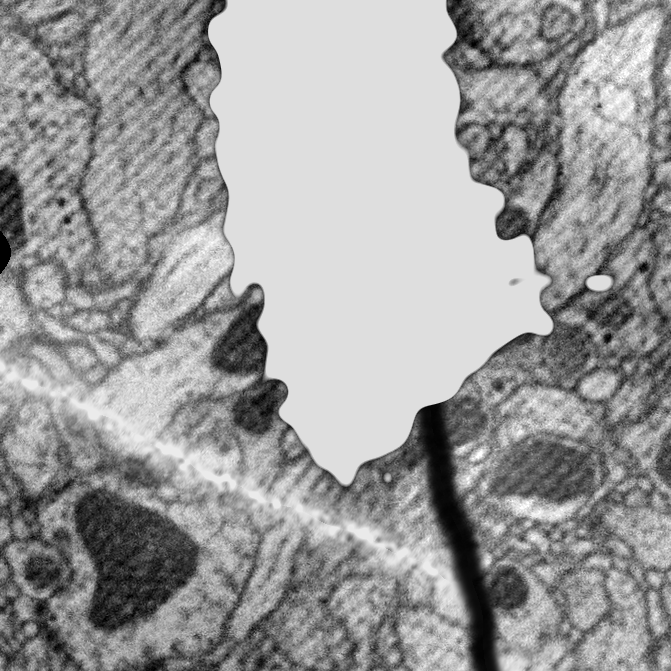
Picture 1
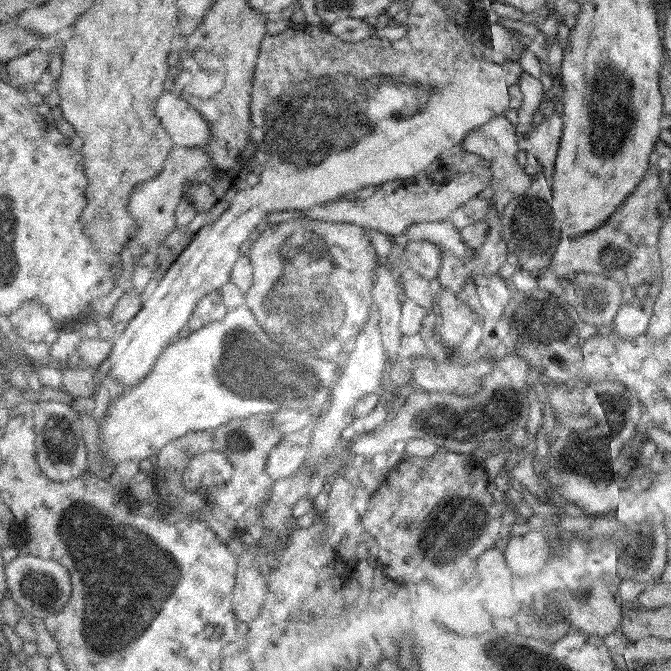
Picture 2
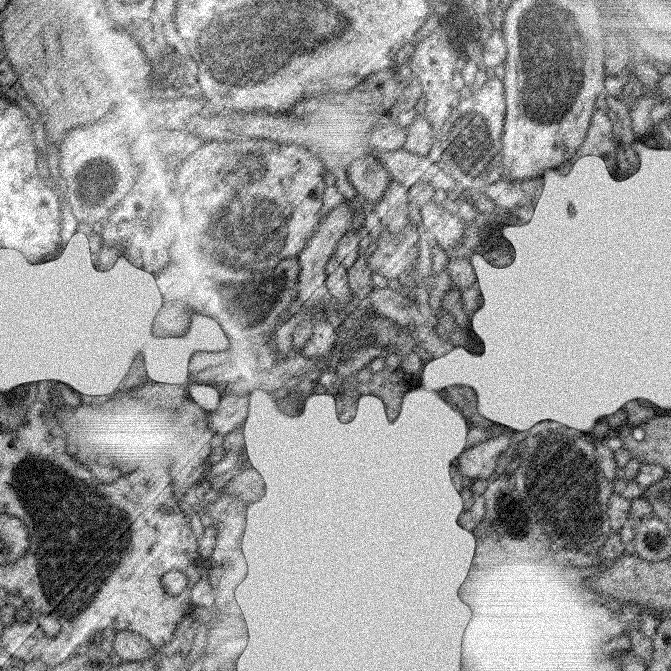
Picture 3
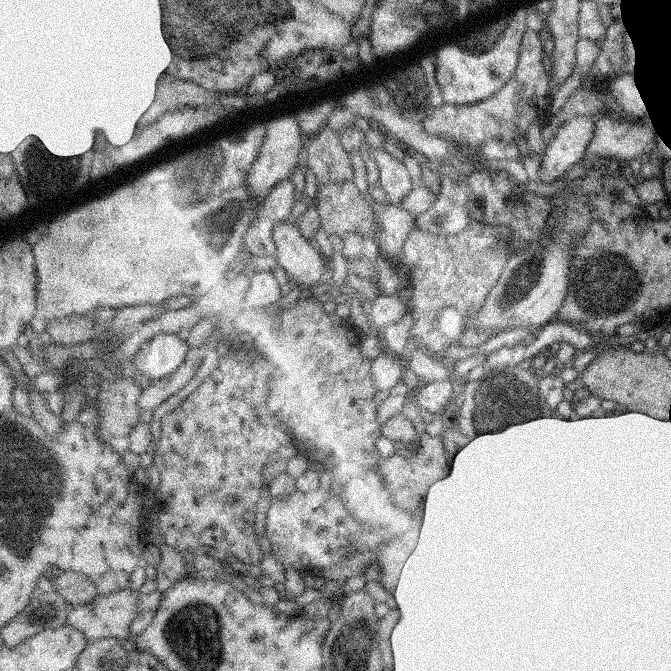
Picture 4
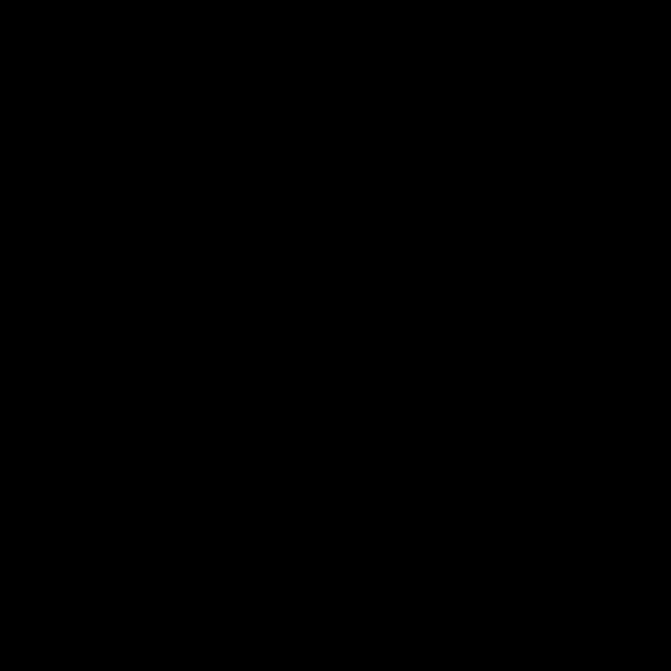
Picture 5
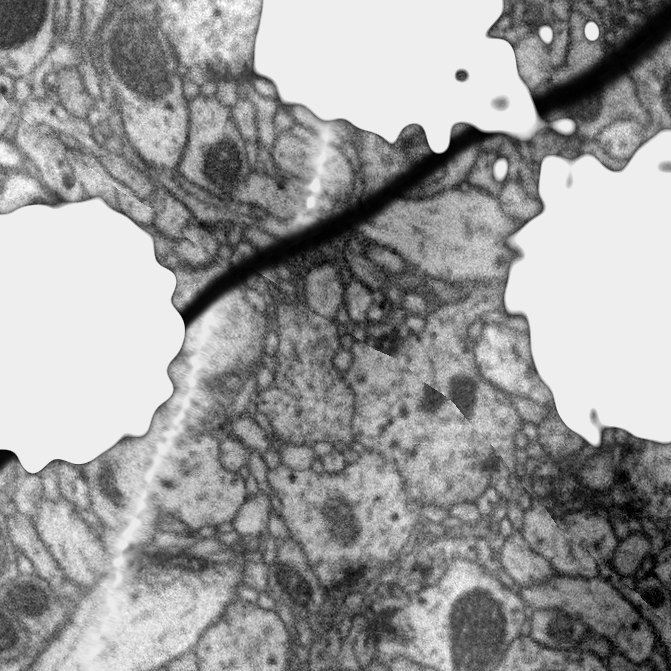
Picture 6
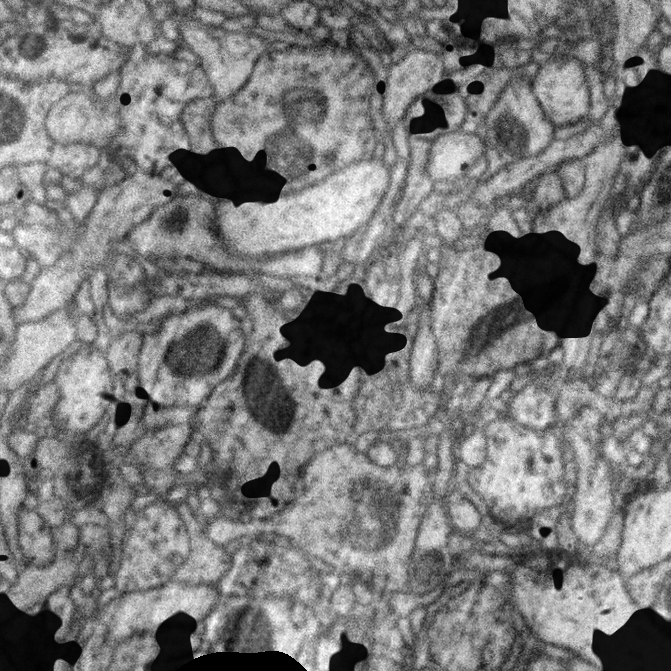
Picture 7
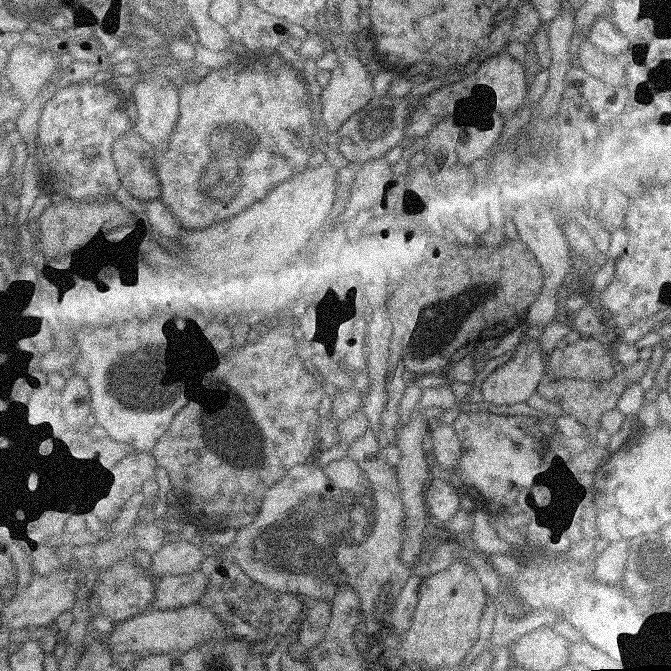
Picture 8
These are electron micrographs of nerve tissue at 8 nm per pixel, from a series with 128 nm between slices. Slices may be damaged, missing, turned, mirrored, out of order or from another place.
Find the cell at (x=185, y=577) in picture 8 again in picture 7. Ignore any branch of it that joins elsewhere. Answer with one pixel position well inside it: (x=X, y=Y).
(x=208, y=564)

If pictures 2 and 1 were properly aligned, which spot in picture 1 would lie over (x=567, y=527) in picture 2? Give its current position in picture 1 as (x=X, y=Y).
(x=525, y=537)

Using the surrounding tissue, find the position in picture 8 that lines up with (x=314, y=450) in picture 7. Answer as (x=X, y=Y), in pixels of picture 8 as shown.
(x=270, y=475)

